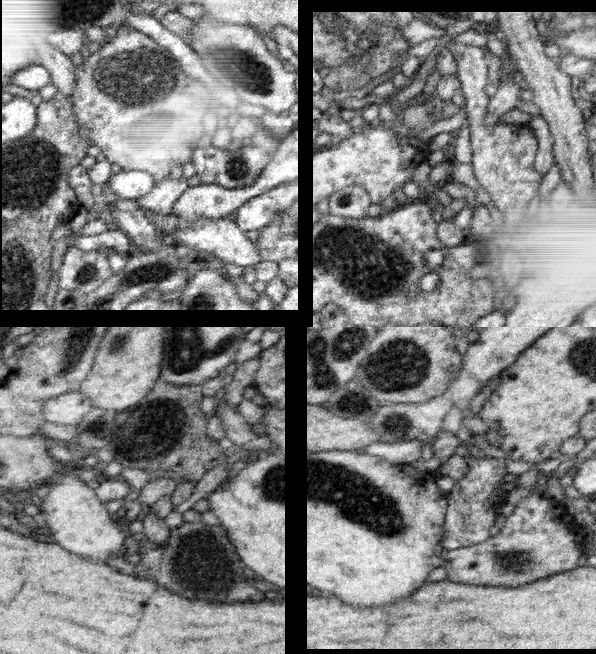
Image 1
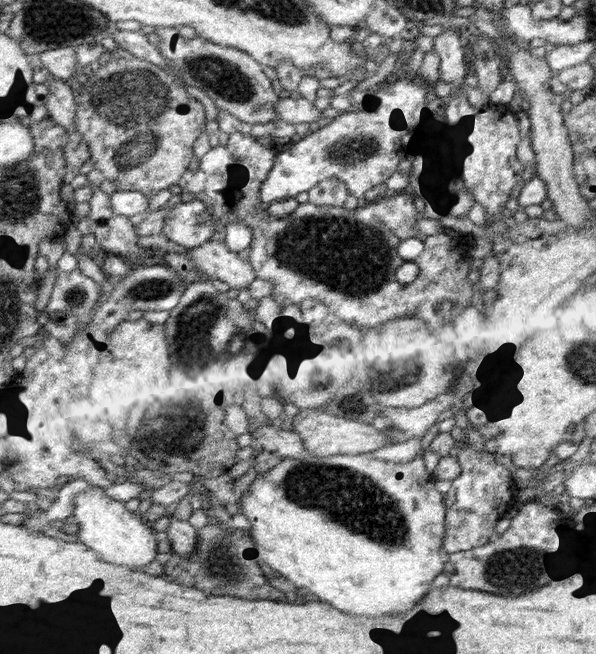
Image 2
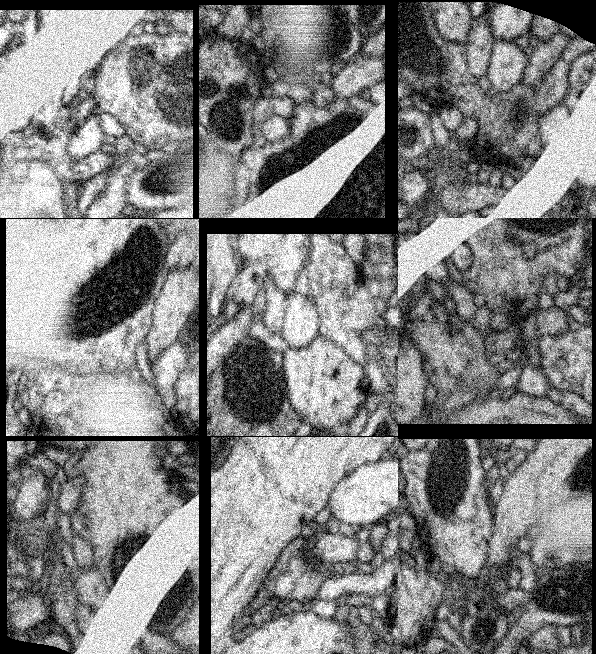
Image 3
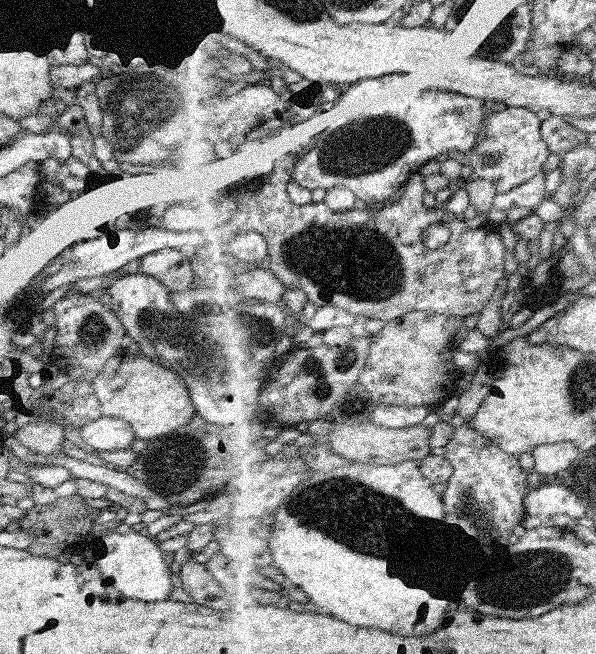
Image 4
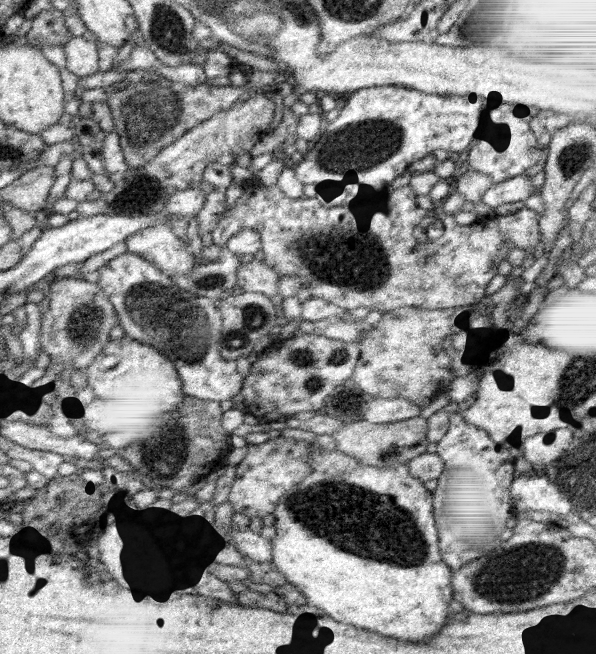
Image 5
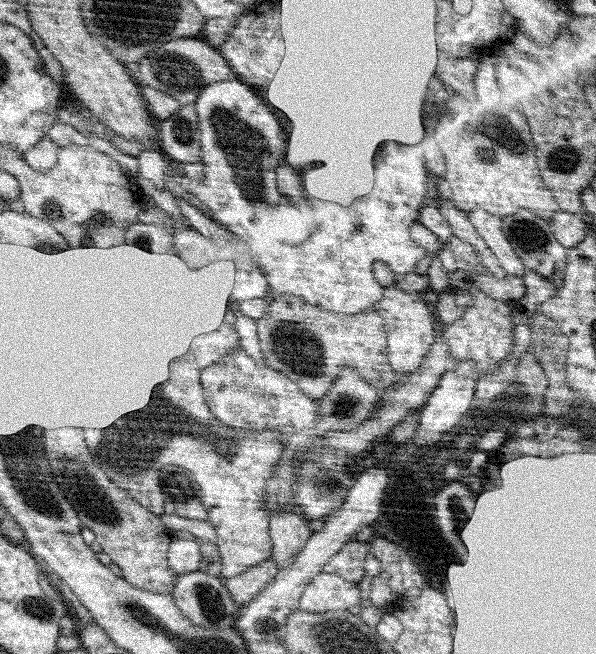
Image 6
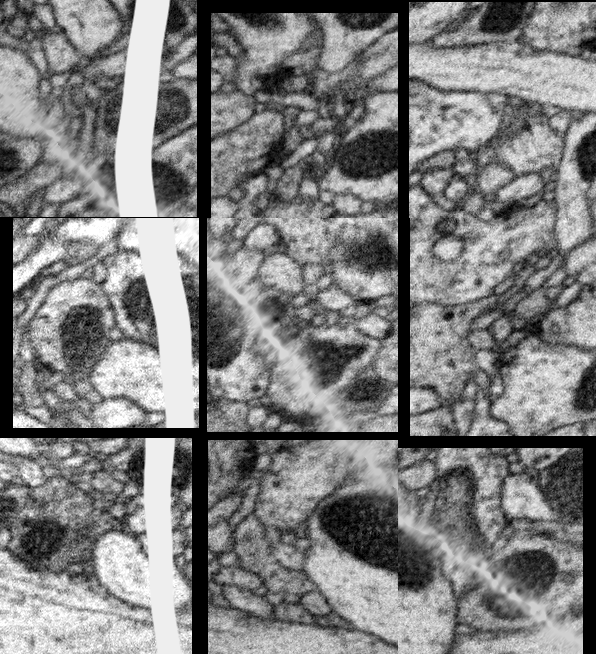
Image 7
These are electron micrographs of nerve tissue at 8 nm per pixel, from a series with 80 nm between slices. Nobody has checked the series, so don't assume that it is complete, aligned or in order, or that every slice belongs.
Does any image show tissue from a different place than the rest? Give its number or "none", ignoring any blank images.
6

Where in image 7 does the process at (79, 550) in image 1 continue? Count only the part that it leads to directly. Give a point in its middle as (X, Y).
(120, 564)

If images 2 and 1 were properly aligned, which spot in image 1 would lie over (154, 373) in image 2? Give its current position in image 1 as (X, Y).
(147, 368)

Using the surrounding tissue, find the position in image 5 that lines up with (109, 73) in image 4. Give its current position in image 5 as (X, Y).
(117, 80)

